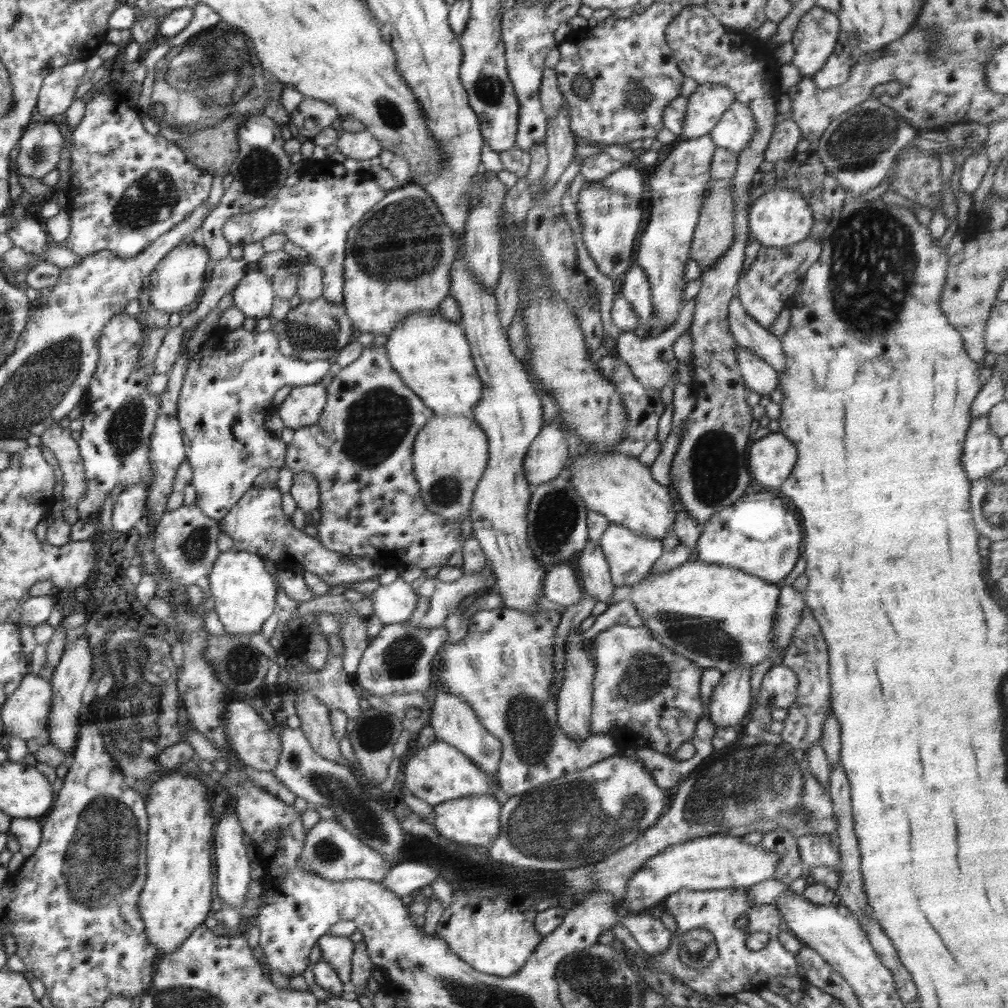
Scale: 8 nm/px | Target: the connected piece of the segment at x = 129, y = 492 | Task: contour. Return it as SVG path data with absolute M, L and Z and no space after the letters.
M136 485L124 488L112 509L112 528L115 532L130 532L146 516L148 488Z

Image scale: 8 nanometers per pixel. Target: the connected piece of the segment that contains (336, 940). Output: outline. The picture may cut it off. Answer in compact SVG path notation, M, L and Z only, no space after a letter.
M328 932L318 940L322 950L321 959L326 961L338 974L347 987L350 985L350 974L352 972L352 958L355 944L350 937L332 936Z

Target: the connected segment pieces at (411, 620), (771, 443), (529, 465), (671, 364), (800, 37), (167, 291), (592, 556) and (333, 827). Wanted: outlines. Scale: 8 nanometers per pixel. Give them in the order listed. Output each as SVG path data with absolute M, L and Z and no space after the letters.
M491 567L474 574L463 574L454 582L442 582L436 577L428 577L426 580L432 580L435 590L430 597L419 595L416 601L416 609L412 615L405 620L408 626L412 628L440 628L446 622L446 616L459 606L460 600L466 596L481 590L486 585L494 586L496 576Z
M770 433L754 441L749 455L753 481L772 488L778 488L790 476L798 459L796 445L781 433Z
M555 424L545 425L529 446L524 460L524 473L528 486L534 490L539 484L561 475L570 464L568 441Z
M696 299L686 301L686 305L680 310L680 315L676 322L671 327L668 327L658 337L648 337L644 339L638 337L634 331L622 331L616 341L616 350L618 356L622 359L632 370L632 374L640 380L640 384L644 384L643 388L650 391L661 392L666 382L676 380L678 382L678 359L672 351L672 344L675 340L690 326L692 316L694 316L694 306L696 306Z
M814 6L800 19L790 42L795 51L791 64L800 70L801 78L812 78L824 66L834 52L840 28L841 22L838 16L820 6Z
M197 240L188 243L179 243L176 247L162 257L162 260L154 267L151 272L150 290L151 305L158 311L183 313L196 303L200 293L204 289L204 274L210 255L204 245L200 245Z
M588 542L573 561L575 570L578 570L580 582L590 596L598 602L610 604L610 598L617 587L610 579L609 564L602 552L600 544Z
M321 818L306 834L298 864L303 870L324 878L327 882L344 883L350 880L366 879L381 883L391 870L394 861L386 861L380 853L360 842L338 820Z

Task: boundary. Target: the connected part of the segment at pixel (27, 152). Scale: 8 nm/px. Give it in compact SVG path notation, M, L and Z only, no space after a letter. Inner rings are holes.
M30 123L19 140L20 152L16 158L16 174L42 178L59 166L62 134L56 123Z

